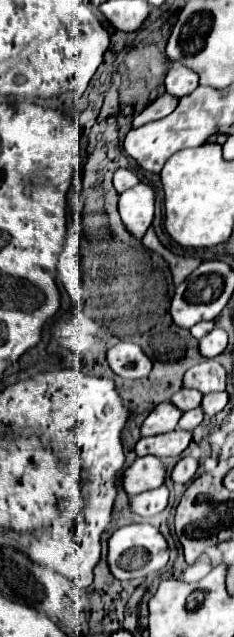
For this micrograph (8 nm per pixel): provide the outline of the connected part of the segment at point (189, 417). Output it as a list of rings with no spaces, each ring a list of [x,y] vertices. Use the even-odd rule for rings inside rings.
[[[190,409],[190,411],[186,411],[182,417],[180,417],[180,421],[178,421],[178,429],[184,429],[184,431],[192,431],[194,427],[198,427],[200,423],[202,423],[202,417],[204,417],[204,413],[202,413],[202,409]]]

